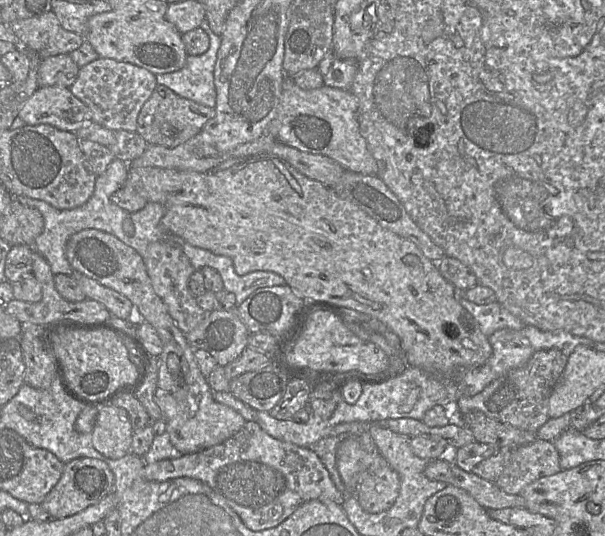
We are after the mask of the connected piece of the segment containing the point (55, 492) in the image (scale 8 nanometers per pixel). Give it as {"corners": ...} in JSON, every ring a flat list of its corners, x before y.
{"corners":[[76,458,65,463,60,479,45,496,41,506,53,519,63,519,97,504,114,491,114,483,114,474,105,462,95,458]]}

